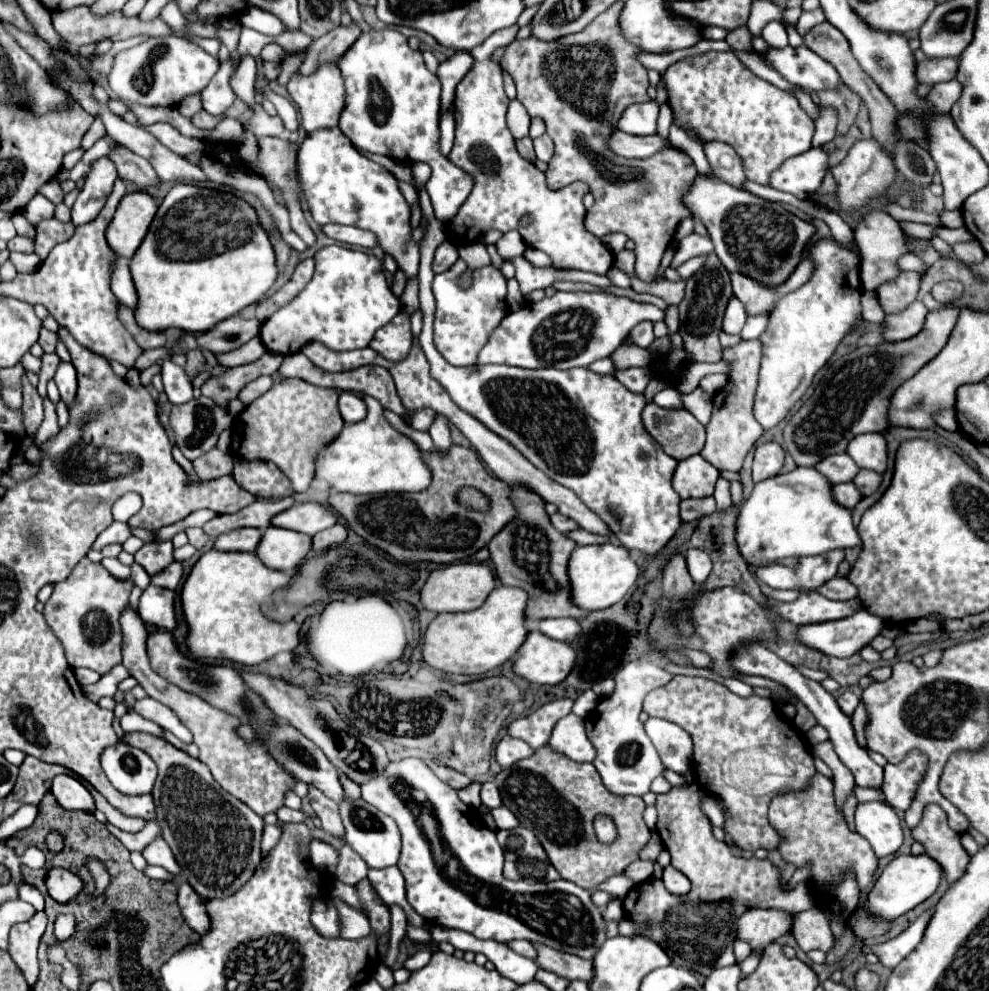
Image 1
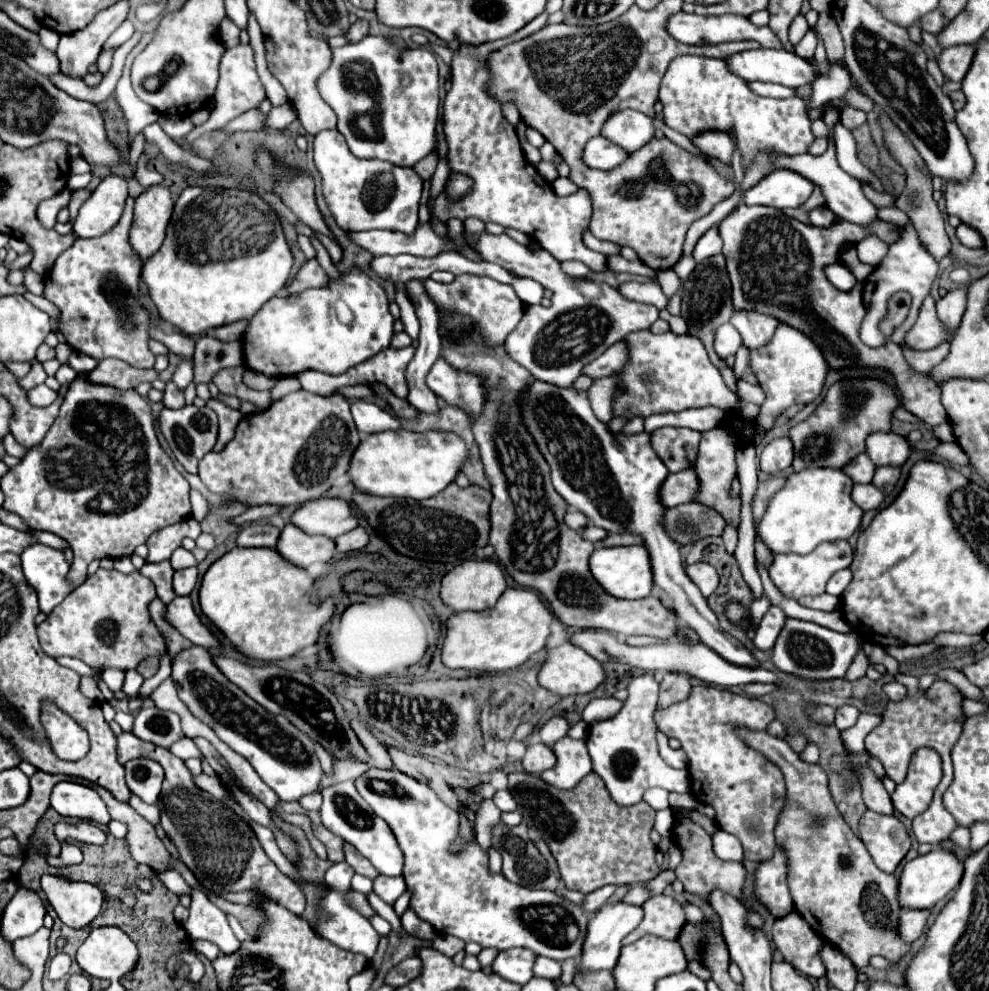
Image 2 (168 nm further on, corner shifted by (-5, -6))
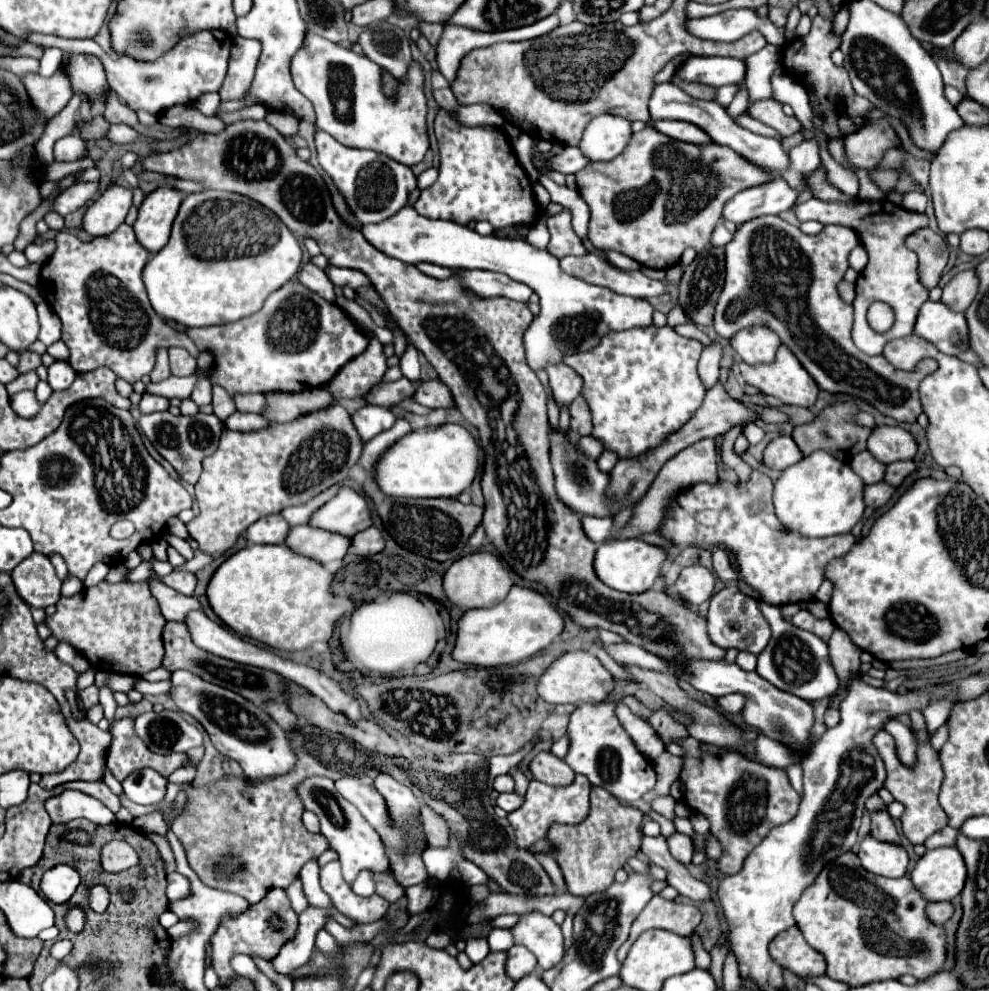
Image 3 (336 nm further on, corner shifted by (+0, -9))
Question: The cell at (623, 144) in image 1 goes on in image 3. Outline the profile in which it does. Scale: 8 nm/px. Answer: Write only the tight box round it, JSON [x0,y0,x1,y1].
[552,147,592,175]

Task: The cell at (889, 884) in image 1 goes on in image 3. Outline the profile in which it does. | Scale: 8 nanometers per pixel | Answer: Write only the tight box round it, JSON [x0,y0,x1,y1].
[910,847,966,903]

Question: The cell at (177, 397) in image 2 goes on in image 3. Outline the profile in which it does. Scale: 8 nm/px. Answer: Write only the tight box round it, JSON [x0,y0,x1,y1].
[140,393,170,413]

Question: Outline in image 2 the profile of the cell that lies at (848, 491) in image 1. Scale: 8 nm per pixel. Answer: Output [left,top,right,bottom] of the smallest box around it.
[853,484,885,510]

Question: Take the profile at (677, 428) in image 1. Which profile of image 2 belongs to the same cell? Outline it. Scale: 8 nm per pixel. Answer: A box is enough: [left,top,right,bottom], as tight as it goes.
[651,428,701,472]

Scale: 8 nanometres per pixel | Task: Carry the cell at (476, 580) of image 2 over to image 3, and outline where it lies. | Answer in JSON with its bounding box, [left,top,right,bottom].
[444,551,512,609]

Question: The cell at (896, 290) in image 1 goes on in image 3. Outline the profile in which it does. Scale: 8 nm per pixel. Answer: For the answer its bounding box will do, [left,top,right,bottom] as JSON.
[796,197,928,355]

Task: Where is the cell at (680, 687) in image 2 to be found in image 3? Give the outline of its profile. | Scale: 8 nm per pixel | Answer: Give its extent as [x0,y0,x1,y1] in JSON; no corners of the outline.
[648,707,688,743]

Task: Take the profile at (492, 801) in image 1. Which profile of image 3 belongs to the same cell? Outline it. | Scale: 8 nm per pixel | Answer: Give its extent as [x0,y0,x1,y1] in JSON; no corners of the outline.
[496,793,522,813]

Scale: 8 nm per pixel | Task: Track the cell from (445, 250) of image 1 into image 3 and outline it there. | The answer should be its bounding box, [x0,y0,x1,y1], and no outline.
[416,263,452,279]

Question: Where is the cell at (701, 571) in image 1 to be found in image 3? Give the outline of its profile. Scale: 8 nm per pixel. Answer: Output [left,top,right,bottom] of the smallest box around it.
[674,565,714,607]

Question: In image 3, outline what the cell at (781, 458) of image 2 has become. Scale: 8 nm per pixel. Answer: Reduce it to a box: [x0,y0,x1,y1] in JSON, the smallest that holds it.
[762,435,802,471]

